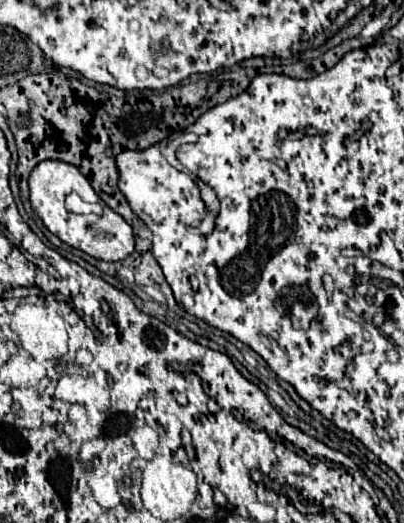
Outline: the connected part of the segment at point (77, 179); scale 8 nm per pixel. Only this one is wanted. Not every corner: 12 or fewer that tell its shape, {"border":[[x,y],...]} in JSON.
{"border":[[42,160],[28,178],[30,204],[62,242],[106,262],[134,250],[132,226],[66,210],[74,190],[100,202],[76,166]]}

